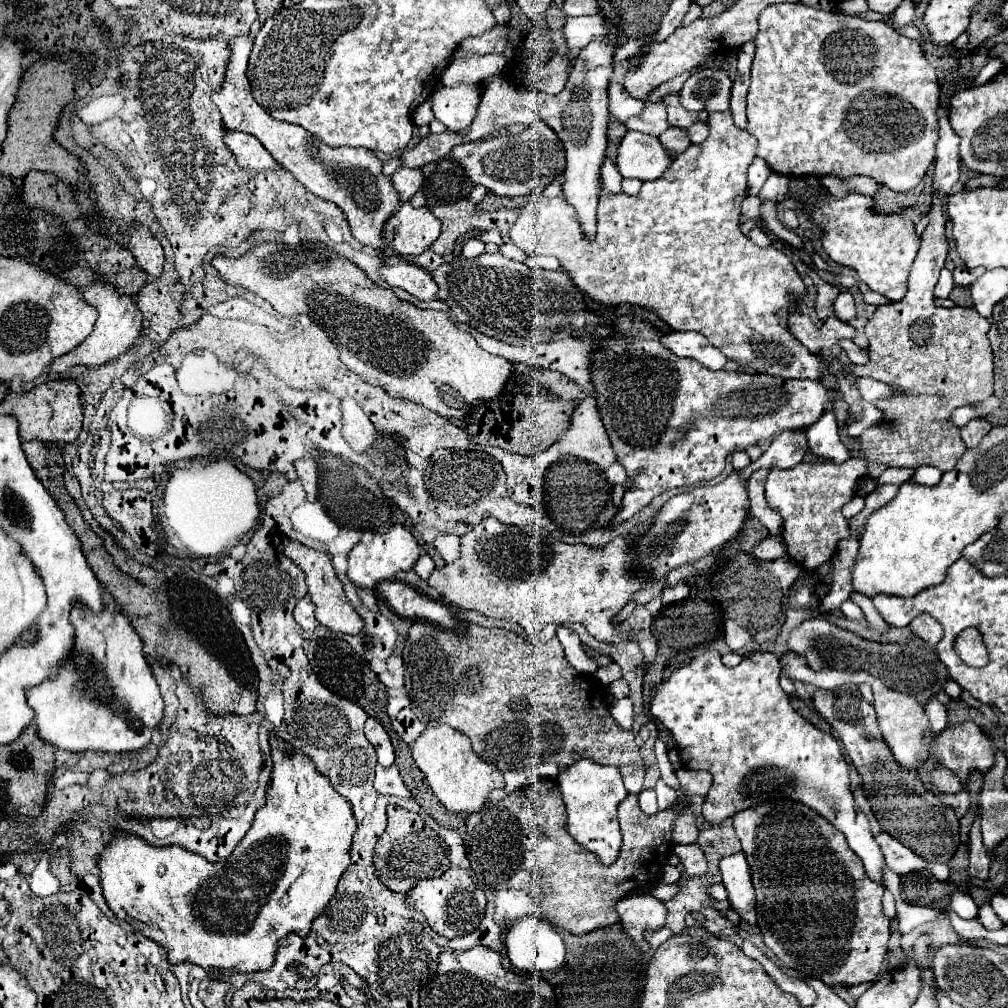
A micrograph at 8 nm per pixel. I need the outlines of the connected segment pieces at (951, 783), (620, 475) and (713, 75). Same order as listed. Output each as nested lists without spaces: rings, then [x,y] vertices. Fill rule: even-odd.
[[[938,764],[937,767],[929,772],[929,776],[935,786],[943,792],[943,794],[959,794],[963,788],[963,782],[959,780],[959,776],[955,772]]]
[[[613,462],[609,468],[607,468],[607,478],[611,484],[625,484],[627,482],[627,472],[625,468],[619,464],[619,462]]]
[[[701,70],[689,76],[685,86],[679,92],[681,104],[687,110],[705,110],[705,112],[721,112],[729,110],[733,80],[725,70]]]

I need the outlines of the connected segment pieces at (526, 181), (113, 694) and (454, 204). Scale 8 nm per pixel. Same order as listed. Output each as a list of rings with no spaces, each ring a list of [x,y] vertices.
[[[541,120],[527,126],[521,134],[501,134],[477,142],[467,142],[457,146],[451,154],[463,164],[475,184],[483,184],[499,196],[525,196],[535,188],[557,182],[565,170],[563,142],[557,138],[555,130]]]
[[[77,602],[71,610],[71,622],[75,628],[73,654],[59,664],[55,678],[47,678],[45,682],[27,688],[27,702],[35,712],[33,724],[41,740],[59,746],[67,752],[133,752],[149,744],[153,728],[161,724],[163,718],[163,698],[159,694],[159,684],[153,676],[151,666],[145,660],[143,644],[129,618],[121,612],[119,606],[113,610],[103,604],[99,612],[91,612],[87,604]]]
[[[451,200],[451,204],[427,204],[427,208],[443,224],[443,232],[433,242],[431,249],[441,255],[453,252],[453,244],[471,230],[499,230],[509,234],[521,208],[499,208],[497,212],[481,212],[473,200]]]

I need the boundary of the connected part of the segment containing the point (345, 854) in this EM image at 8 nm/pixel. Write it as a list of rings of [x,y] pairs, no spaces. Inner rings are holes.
[[[275,730],[269,732],[269,744],[271,744],[271,756],[273,756],[273,774],[271,774],[271,782],[267,786],[267,804],[263,808],[259,808],[259,812],[255,814],[253,826],[249,828],[249,832],[245,834],[245,838],[237,844],[237,848],[231,852],[231,856],[227,856],[223,862],[217,864],[205,864],[205,858],[199,854],[193,854],[181,846],[153,846],[147,840],[143,840],[137,834],[131,832],[123,832],[123,830],[115,830],[113,838],[109,844],[105,844],[105,848],[101,850],[99,858],[97,858],[97,868],[99,868],[99,882],[103,888],[103,896],[111,908],[111,912],[119,918],[125,920],[127,924],[131,924],[133,928],[137,928],[145,938],[155,940],[159,946],[163,946],[167,950],[167,958],[171,964],[179,964],[179,962],[193,962],[199,964],[201,968],[205,968],[207,972],[211,970],[221,970],[221,972],[229,972],[229,974],[245,974],[245,972],[255,972],[255,970],[269,970],[275,962],[275,950],[277,950],[277,940],[295,932],[299,936],[307,936],[311,930],[311,922],[313,918],[319,916],[319,912],[323,912],[323,908],[329,904],[329,900],[335,896],[335,888],[337,882],[341,878],[341,874],[347,870],[349,866],[349,848],[353,842],[353,834],[357,830],[357,820],[353,816],[351,804],[347,798],[343,798],[331,784],[331,780],[327,780],[327,776],[323,776],[317,766],[313,764],[311,758],[307,758],[307,754],[303,754],[301,750],[295,752],[287,752],[283,750],[285,742],[277,736]]]

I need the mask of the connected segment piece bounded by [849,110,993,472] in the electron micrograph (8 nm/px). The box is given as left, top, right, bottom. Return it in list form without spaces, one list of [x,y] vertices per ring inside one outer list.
[[[939,110],[933,200],[929,206],[929,224],[921,234],[921,246],[909,274],[909,290],[903,300],[879,306],[865,324],[871,354],[869,364],[849,366],[851,376],[871,376],[903,390],[905,395],[903,406],[877,406],[885,412],[885,420],[895,424],[891,432],[873,426],[859,436],[863,458],[867,462],[885,464],[887,468],[935,466],[943,472],[951,470],[967,448],[959,436],[959,428],[947,424],[947,418],[951,412],[963,406],[963,400],[973,400],[975,404],[993,394],[993,352],[987,340],[991,322],[979,316],[975,308],[941,308],[934,302],[933,291],[949,252],[943,200],[949,198],[957,180],[959,136],[951,130],[945,110]]]

